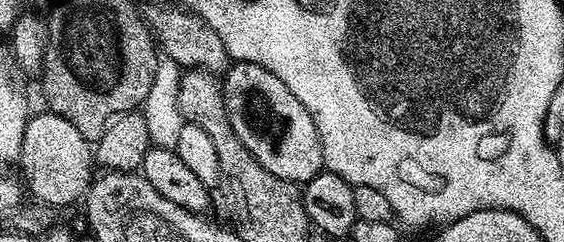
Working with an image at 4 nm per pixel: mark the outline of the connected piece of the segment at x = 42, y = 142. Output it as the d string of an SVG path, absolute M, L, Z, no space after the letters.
M42 110L28 119L18 166L22 168L21 177L33 199L59 208L78 202L87 193L94 177L94 152L89 139L82 136L74 124L52 111Z

